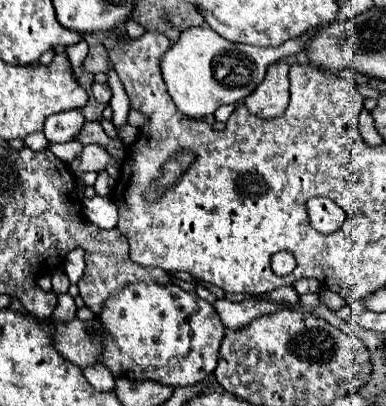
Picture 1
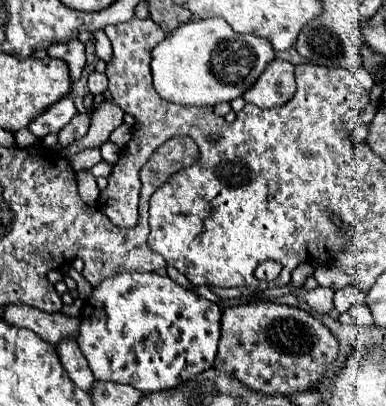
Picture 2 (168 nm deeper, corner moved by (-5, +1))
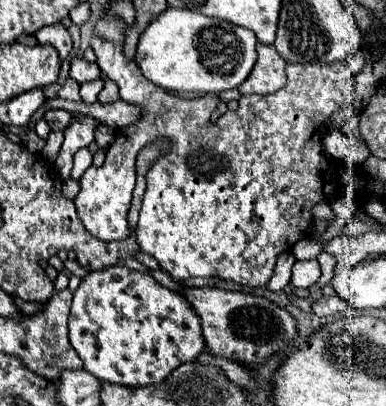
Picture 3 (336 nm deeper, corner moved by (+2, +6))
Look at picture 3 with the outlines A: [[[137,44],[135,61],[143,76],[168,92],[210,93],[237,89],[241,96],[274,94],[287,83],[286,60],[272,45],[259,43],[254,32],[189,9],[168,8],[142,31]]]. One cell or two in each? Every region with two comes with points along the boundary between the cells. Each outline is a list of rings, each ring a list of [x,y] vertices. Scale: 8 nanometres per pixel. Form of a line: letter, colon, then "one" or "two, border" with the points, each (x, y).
A: two, border (258, 42), (255, 47), (257, 57), (254, 64), (248, 76), (237, 88)

